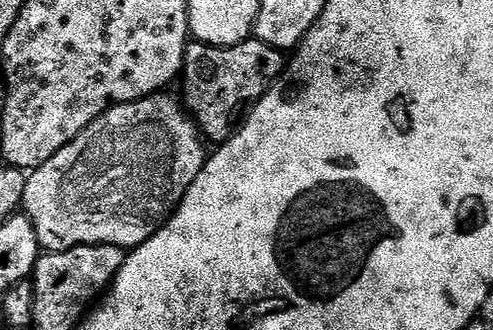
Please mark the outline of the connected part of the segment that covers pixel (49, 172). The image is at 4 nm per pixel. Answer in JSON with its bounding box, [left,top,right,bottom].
[21,92,209,254]

